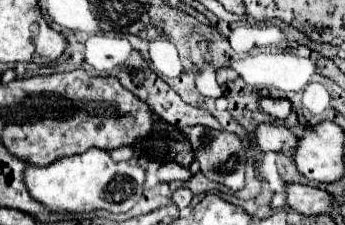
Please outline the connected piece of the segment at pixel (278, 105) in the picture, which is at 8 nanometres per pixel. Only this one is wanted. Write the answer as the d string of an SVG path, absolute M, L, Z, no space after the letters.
M265 97L259 101L259 107L269 113L271 117L277 117L277 119L285 119L289 113L291 113L291 103L289 99L273 99L273 97Z

